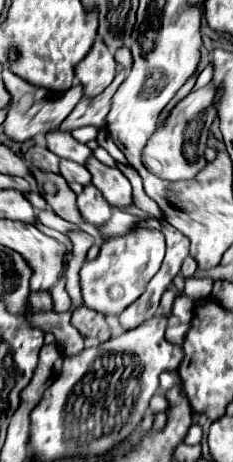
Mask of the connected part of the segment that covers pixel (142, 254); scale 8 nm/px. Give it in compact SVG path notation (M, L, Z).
M132 228L124 236L114 236L102 242L100 256L86 260L80 270L80 288L86 308L92 308L104 316L118 316L138 300L152 276L158 272L164 258L164 236L154 228Z

